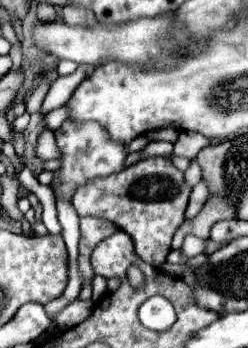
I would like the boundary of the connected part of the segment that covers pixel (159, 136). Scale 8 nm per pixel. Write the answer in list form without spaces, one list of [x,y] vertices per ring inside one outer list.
[[[160,128],[154,132],[146,134],[150,140],[168,140],[168,142],[176,142],[178,138],[178,130],[176,128]]]

